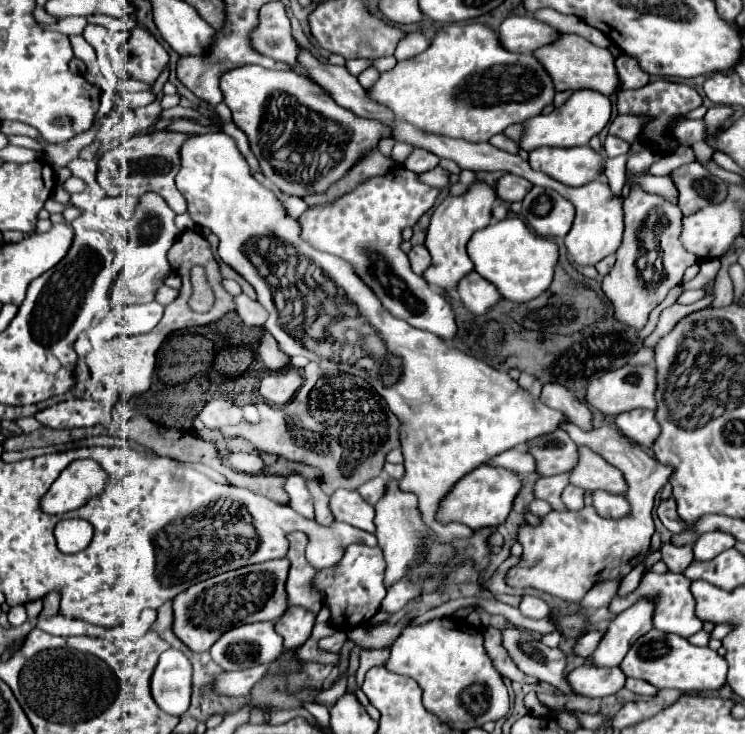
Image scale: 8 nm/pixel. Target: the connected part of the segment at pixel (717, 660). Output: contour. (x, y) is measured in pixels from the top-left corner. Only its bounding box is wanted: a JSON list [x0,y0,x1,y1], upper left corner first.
[621,628,727,694]

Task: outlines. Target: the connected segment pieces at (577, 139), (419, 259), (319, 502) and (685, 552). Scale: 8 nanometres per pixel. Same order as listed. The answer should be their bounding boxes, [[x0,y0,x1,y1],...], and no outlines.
[[521,90,611,150],[409,246,431,274],[309,480,333,526],[661,544,693,574]]

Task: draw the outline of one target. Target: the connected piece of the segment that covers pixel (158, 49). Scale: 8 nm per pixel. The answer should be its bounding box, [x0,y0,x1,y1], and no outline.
[111,26,169,84]

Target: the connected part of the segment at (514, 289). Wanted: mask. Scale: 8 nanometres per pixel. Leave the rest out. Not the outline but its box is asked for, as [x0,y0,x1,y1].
[467,216,559,302]

